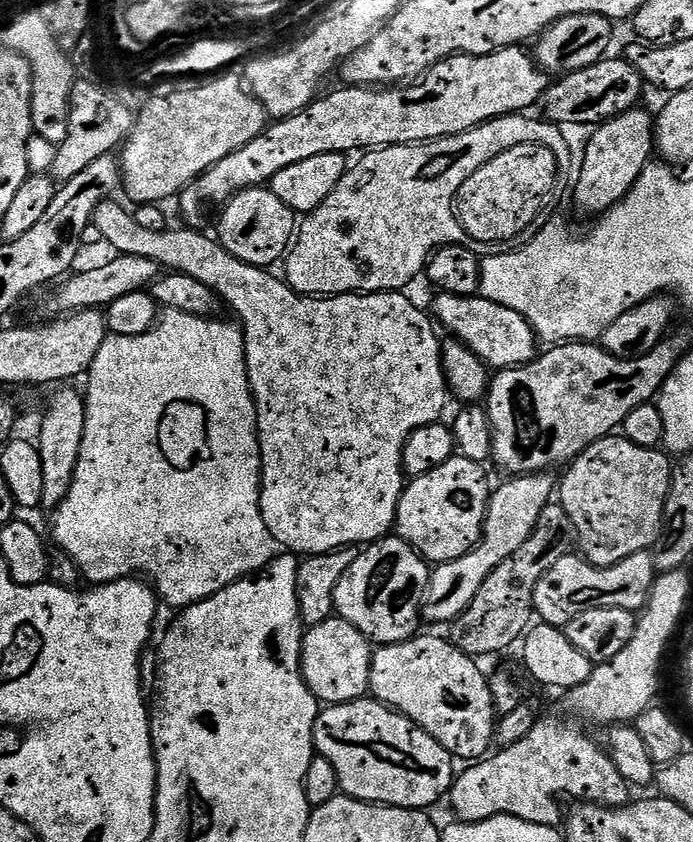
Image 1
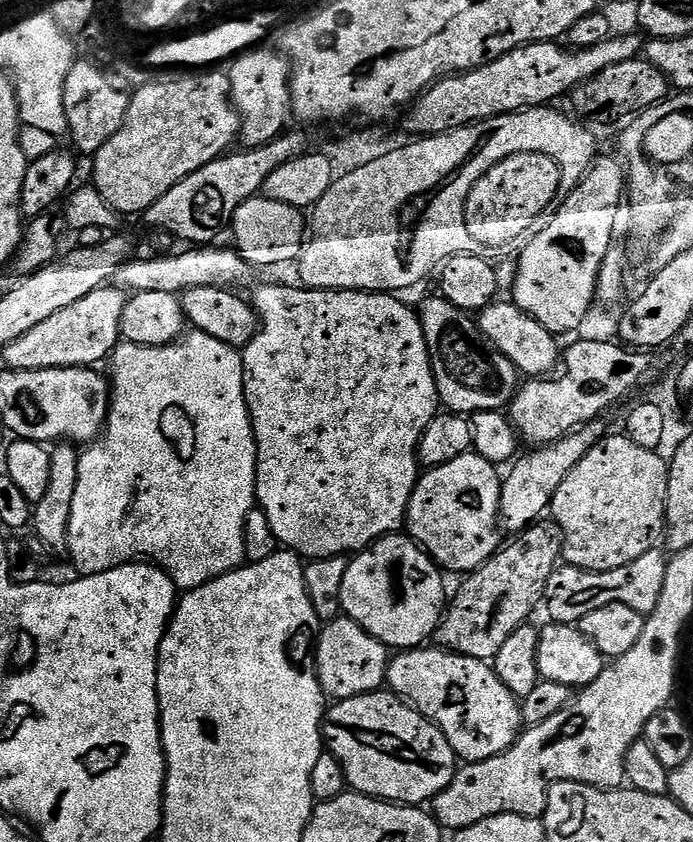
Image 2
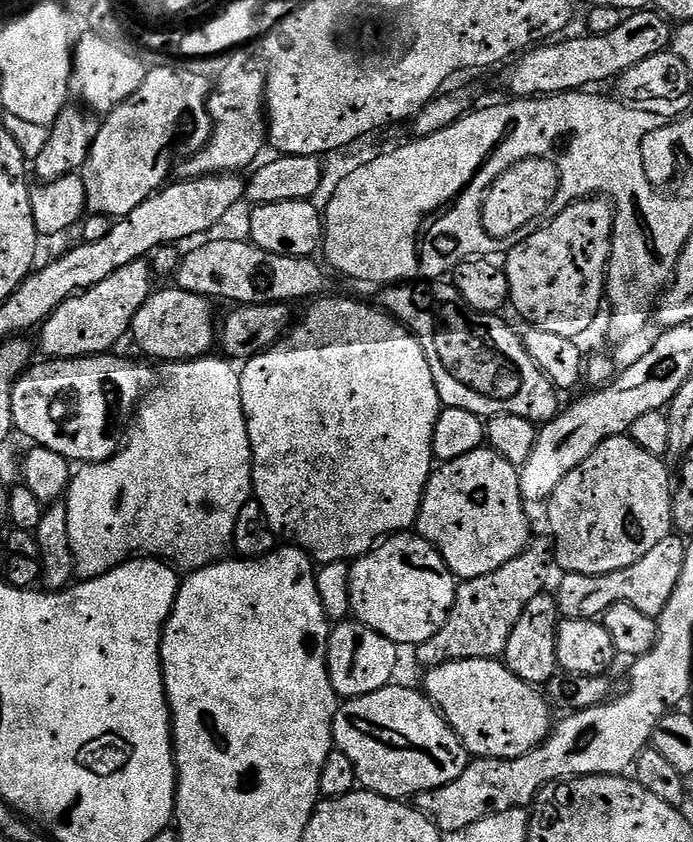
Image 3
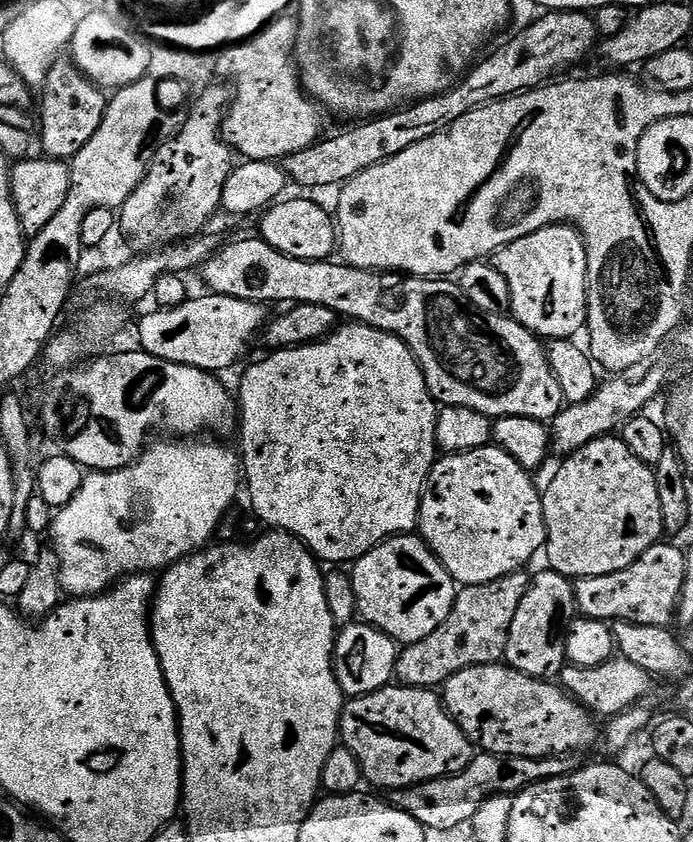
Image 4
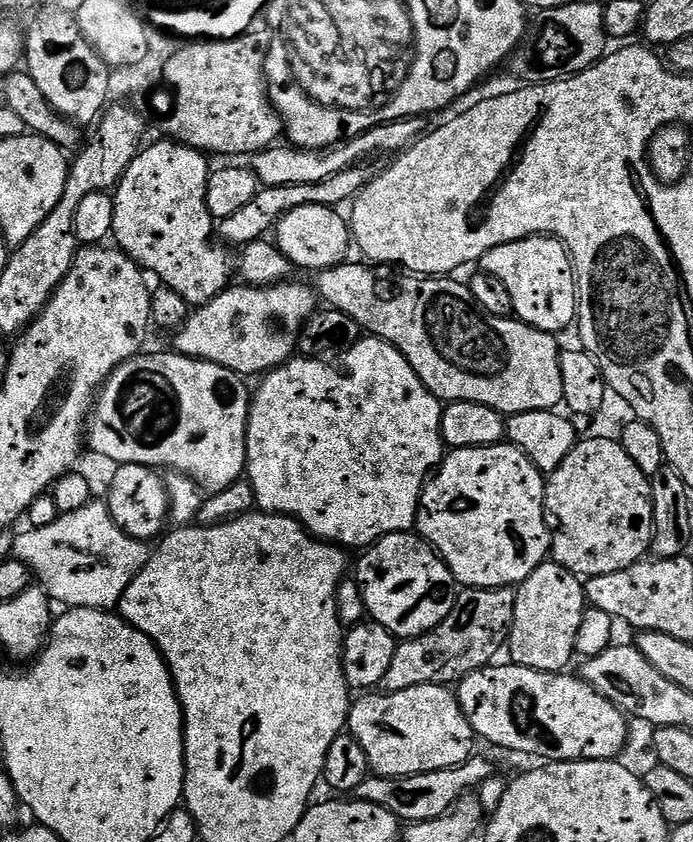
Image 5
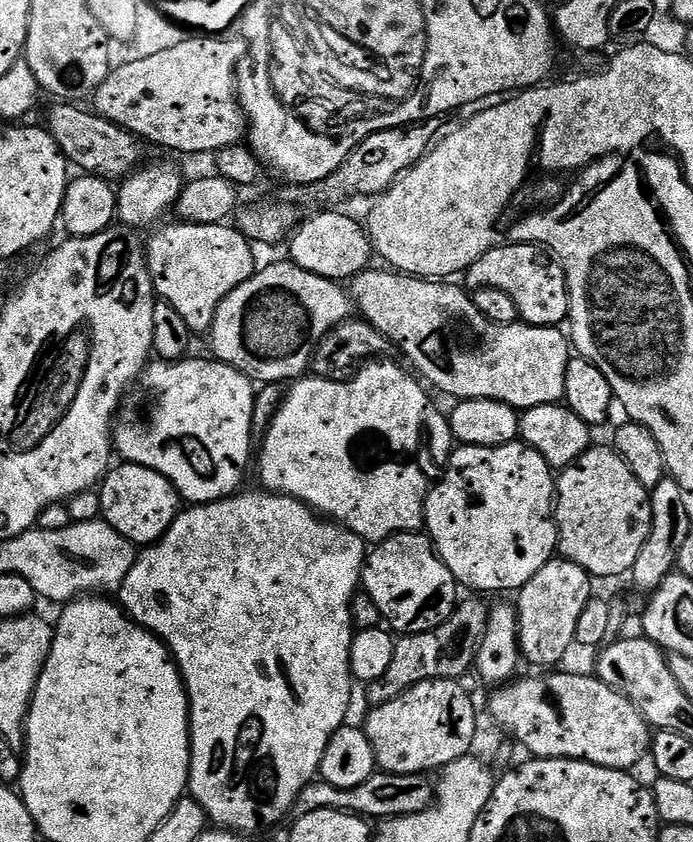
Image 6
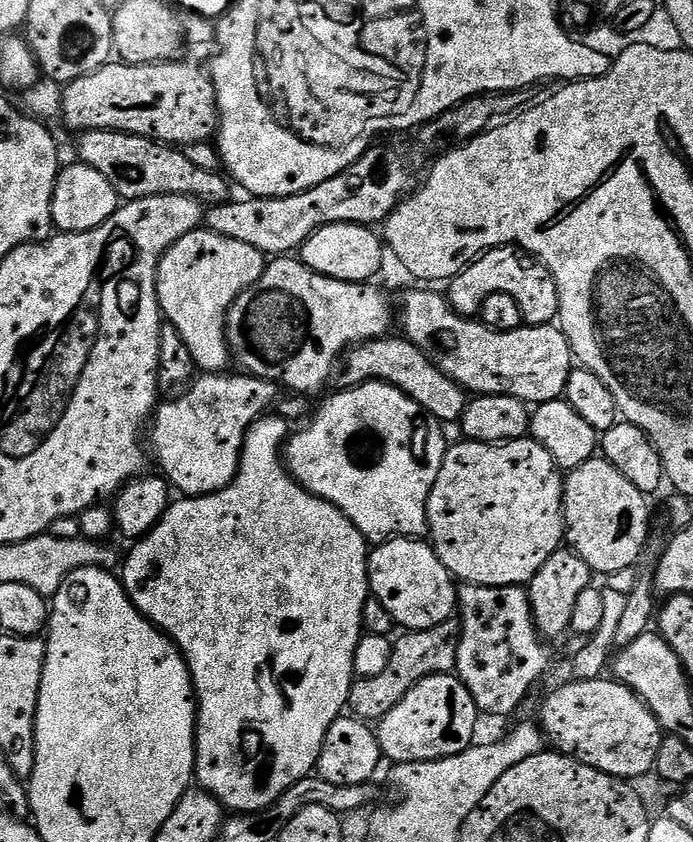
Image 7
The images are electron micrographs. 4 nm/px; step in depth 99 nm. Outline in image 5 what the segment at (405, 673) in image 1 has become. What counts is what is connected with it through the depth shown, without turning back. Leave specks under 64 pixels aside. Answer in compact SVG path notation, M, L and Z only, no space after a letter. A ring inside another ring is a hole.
M511 662L493 663L487 668L480 668L477 672L472 672L465 676L458 684L458 699L460 709L464 711L464 716L470 722L473 733L477 737L480 736L484 740L489 740L496 748L505 748L508 752L521 752L524 756L541 756L544 762L559 762L562 760L615 760L619 757L623 746L627 741L627 730L629 717L621 712L615 704L612 704L606 698L602 698L602 694L598 694L598 690L594 690L579 675L568 676L564 672L539 672L538 670L530 670L523 668L520 664Z

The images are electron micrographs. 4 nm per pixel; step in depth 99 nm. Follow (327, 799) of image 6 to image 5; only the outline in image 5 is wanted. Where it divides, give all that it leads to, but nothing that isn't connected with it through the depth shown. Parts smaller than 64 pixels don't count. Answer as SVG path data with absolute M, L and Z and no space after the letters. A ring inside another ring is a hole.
M479 754L473 755L465 764L459 764L446 770L427 772L417 776L378 776L369 775L355 790L355 799L370 802L374 806L382 806L382 810L390 810L396 819L408 824L421 824L427 820L442 818L460 801L461 796L469 795L479 789L480 783L493 775L491 768Z

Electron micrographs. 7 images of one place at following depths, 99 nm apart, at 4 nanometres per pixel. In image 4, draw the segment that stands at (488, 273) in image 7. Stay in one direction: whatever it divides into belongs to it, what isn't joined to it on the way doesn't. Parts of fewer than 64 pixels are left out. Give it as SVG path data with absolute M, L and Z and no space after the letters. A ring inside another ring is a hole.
M551 224L494 253L494 263L510 286L511 315L541 338L571 340L588 319L588 259L584 238L571 224Z

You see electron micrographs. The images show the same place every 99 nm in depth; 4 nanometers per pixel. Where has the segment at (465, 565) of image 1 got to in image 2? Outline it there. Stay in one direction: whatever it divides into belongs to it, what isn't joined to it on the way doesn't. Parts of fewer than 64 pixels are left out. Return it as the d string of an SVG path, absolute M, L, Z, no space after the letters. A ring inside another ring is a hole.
M599 419L592 420L589 424L583 424L569 436L563 436L561 440L556 440L553 444L537 447L535 450L529 451L532 452L529 456L521 455L507 469L507 471L509 470L508 476L506 472L500 485L499 523L505 533L519 534L531 528L543 517L540 516L543 512L545 515L551 509L554 494L566 478L566 474L570 474L570 470L574 470L574 466L578 466L578 462L582 462L582 458L586 458L588 451L597 442L604 439L606 435L604 423L603 419Z

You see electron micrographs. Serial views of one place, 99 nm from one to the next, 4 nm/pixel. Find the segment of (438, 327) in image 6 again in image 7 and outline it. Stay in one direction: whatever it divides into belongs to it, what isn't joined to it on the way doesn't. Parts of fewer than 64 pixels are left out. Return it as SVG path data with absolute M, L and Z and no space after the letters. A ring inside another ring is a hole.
M416 286L413 292L408 292L404 296L404 301L398 308L398 320L404 323L403 335L442 374L449 376L454 383L472 394L482 396L513 396L524 401L529 406L545 404L551 400L559 400L563 397L564 387L570 378L574 367L574 357L572 347L568 345L567 338L560 331L559 327L552 324L537 324L535 326L525 326L518 330L509 332L499 332L490 330L485 324L480 323L479 319L461 316L459 312L453 310L449 304L447 295L436 292L427 292L427 287Z

